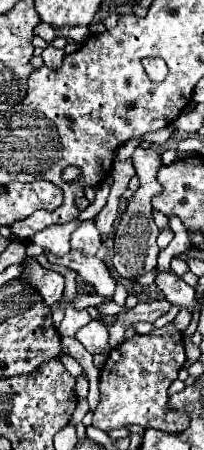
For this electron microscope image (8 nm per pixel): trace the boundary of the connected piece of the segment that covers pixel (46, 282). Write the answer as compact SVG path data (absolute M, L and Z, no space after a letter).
M27 257L23 261L23 265L25 265L25 271L23 271L23 275L19 279L35 285L35 289L39 289L43 301L49 307L53 307L55 303L59 303L59 299L63 297L63 287L65 287L63 277L59 273L55 273L55 271L49 271L49 269L41 267L31 257Z

